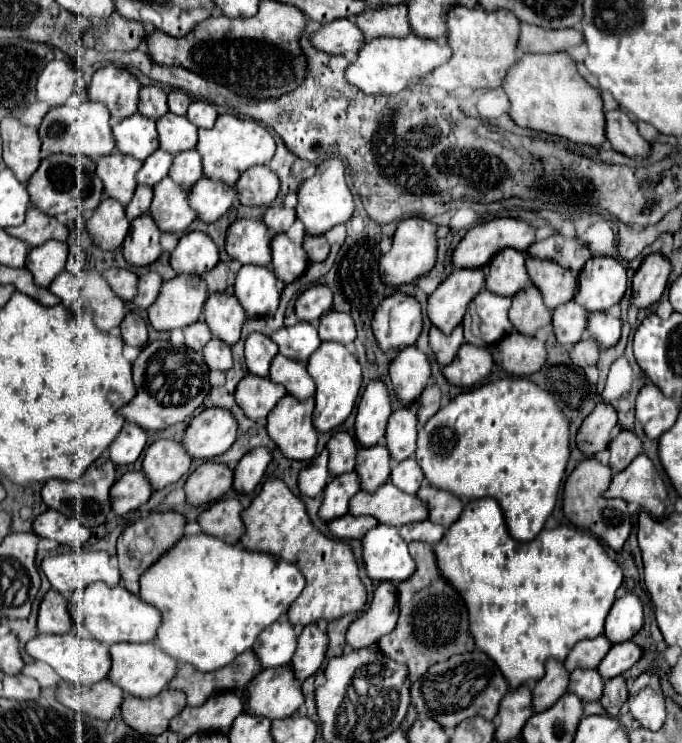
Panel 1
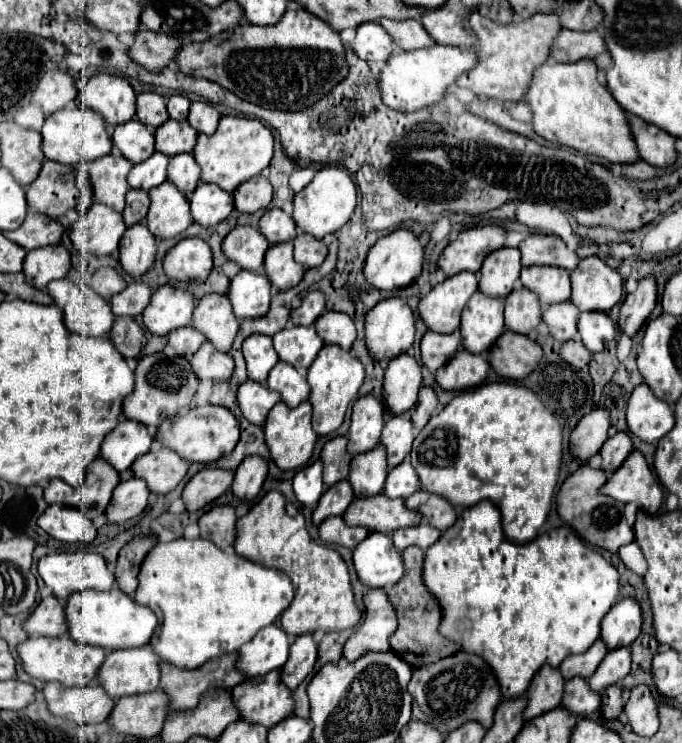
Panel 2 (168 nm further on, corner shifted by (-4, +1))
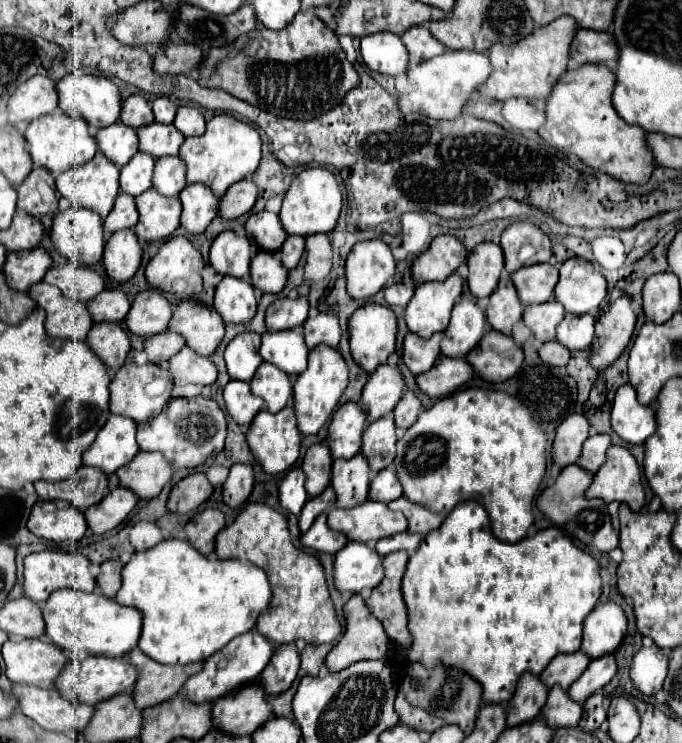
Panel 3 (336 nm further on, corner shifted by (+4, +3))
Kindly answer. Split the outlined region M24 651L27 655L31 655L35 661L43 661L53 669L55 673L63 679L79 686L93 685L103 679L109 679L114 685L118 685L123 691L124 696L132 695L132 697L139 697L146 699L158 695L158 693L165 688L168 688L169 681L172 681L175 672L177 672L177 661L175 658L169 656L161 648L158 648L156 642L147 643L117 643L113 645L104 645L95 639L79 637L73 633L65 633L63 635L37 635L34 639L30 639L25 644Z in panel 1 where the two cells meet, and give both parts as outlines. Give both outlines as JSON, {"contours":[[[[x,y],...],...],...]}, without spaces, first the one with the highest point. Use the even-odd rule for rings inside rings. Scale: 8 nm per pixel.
{"contours":[[[[73,633],[63,635],[37,635],[25,644],[24,651],[35,661],[43,661],[63,679],[79,686],[93,685],[108,677],[111,667],[110,645],[104,645],[95,639],[79,637]]],[[[156,642],[147,643],[117,643],[109,648],[111,656],[111,667],[108,677],[114,685],[118,685],[123,691],[124,696],[132,695],[146,699],[158,695],[165,688],[168,688],[169,681],[172,681],[175,672],[177,672],[177,661],[169,656],[161,648],[158,648]]]]}

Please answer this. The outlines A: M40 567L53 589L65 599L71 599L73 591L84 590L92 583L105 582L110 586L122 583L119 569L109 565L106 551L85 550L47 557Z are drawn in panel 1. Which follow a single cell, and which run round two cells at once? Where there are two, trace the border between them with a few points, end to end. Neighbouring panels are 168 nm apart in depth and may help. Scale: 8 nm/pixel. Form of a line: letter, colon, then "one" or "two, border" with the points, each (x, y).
A: one

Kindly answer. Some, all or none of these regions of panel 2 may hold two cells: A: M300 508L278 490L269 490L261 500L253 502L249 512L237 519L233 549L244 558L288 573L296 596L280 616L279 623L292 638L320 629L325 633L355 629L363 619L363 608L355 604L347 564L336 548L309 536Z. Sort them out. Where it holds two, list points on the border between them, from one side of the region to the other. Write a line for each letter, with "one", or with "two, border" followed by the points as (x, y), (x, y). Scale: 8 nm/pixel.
A: one

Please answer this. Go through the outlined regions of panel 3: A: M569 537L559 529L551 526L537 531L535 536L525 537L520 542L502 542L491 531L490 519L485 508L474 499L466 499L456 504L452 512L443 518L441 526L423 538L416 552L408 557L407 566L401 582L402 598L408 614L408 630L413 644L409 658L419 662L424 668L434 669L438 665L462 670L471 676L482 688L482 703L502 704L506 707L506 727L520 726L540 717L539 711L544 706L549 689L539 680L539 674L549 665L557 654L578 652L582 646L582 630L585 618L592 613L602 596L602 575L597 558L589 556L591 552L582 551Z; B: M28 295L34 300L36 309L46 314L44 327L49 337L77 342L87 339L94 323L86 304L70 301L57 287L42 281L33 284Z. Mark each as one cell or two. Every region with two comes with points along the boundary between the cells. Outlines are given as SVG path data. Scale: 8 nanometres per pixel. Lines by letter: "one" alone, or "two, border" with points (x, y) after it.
A: two, border (537, 677), (529, 671), (524, 672), (519, 677), (513, 694), (505, 705)
B: one

